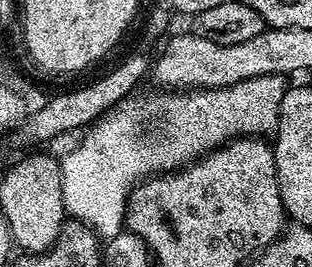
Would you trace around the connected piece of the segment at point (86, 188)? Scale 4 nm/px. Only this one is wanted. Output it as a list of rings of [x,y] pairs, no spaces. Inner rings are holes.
[[[266,74],[214,89],[164,92],[168,94],[138,92],[124,99],[93,123],[81,135],[83,138],[79,140],[78,147],[61,159],[62,195],[67,215],[75,222],[85,222],[102,240],[123,233],[126,204],[135,186],[147,181],[148,176],[177,172],[235,138],[273,135],[278,129],[280,100],[287,89],[288,82],[283,75]]]

